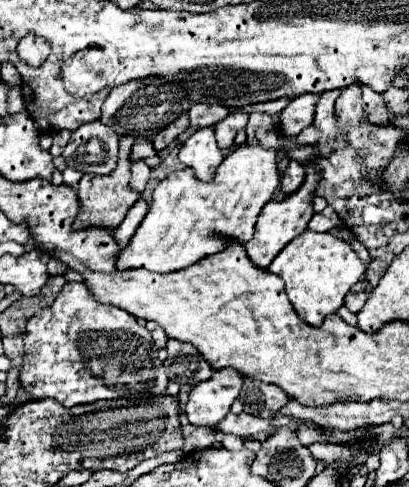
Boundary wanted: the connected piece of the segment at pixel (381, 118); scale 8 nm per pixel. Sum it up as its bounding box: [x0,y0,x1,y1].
[362,87,387,126]

